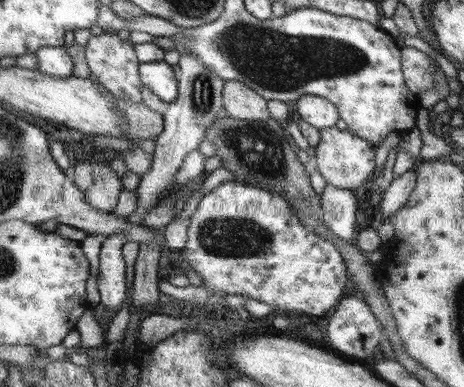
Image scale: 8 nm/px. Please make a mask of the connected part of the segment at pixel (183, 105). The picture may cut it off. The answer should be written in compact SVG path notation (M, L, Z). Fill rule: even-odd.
M180 53L179 59L179 98L173 104L167 105L164 113L163 131L159 133L152 155L151 169L141 174L141 181L135 189L138 206L135 211L127 217L131 224L143 226L143 214L151 210L159 203L161 197L169 193L175 186L173 176L183 166L183 160L191 151L197 149L205 141L205 131L213 125L213 121L223 115L224 104L222 101L222 89L226 82L223 77L209 71L195 55L191 53Z

